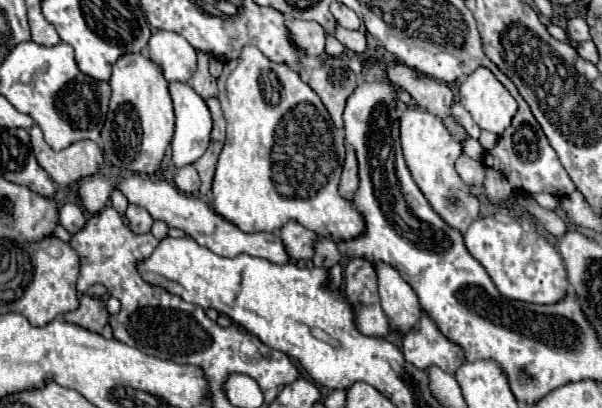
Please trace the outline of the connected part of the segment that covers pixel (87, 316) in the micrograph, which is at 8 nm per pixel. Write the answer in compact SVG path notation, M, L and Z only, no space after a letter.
M84 294L80 306L74 312L64 314L64 320L70 324L78 324L90 332L102 332L108 322L108 312L102 300L94 300L90 294Z

